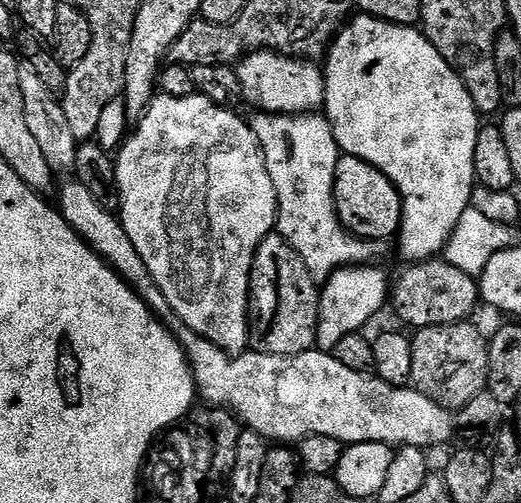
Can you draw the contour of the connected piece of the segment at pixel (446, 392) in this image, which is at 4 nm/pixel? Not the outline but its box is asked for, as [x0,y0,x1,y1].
[410,323,490,410]

